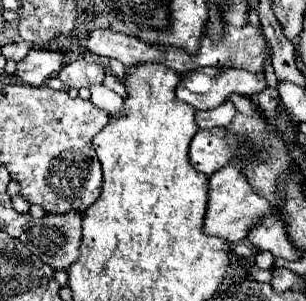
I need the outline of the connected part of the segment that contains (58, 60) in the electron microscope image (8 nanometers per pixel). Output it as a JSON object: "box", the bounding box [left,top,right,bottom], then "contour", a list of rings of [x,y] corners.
{"box":[17,49,65,85],"contour":[[[31,49],[29,55],[25,57],[25,61],[17,63],[17,75],[23,83],[27,85],[45,85],[45,81],[53,75],[57,75],[63,67],[65,57],[57,51],[57,53],[49,53],[49,51],[37,51]]]}

